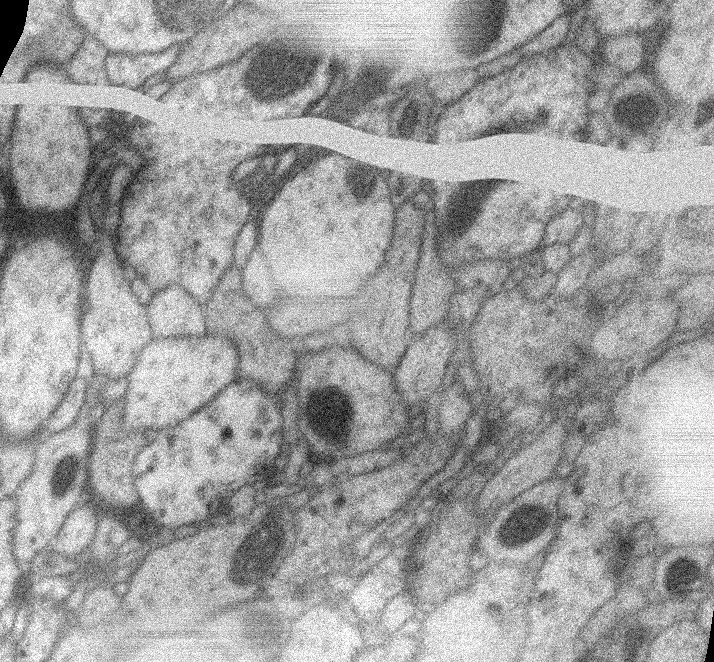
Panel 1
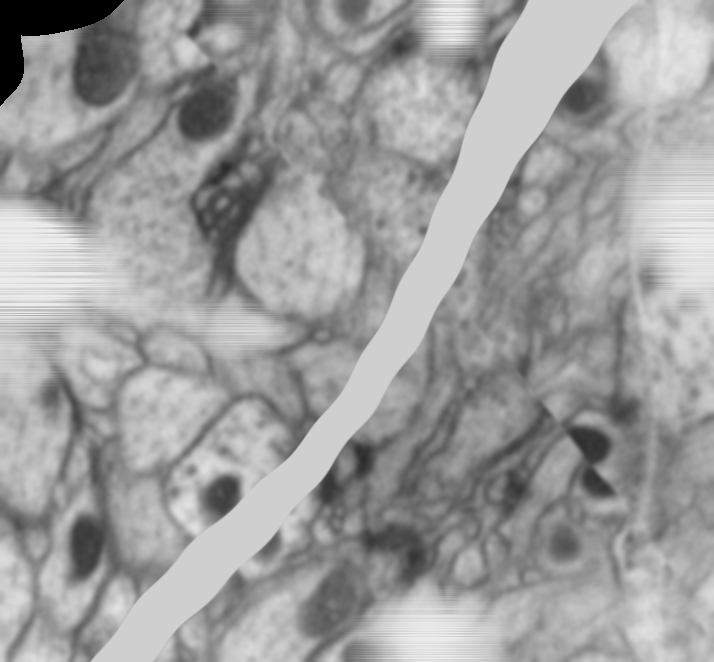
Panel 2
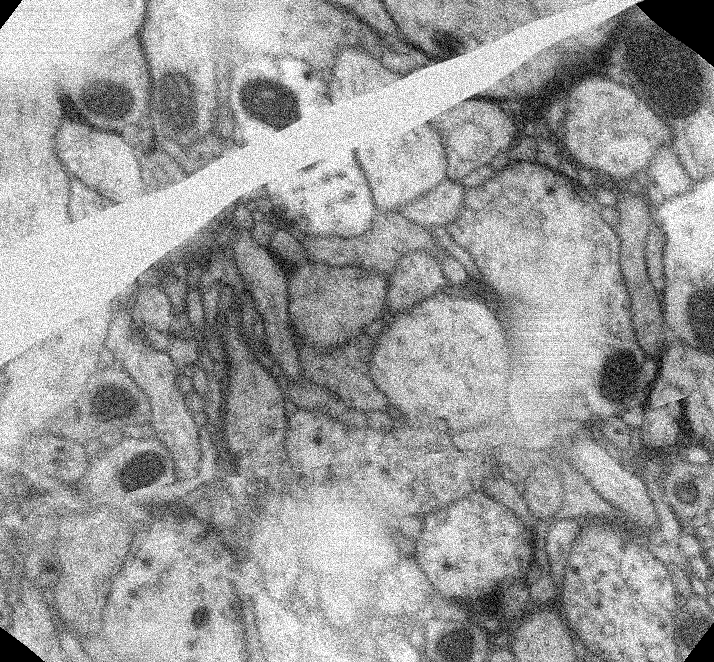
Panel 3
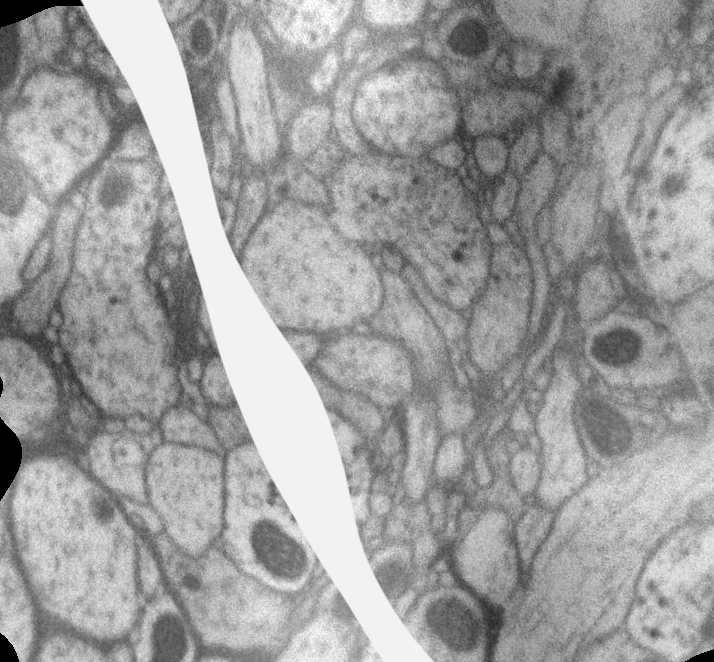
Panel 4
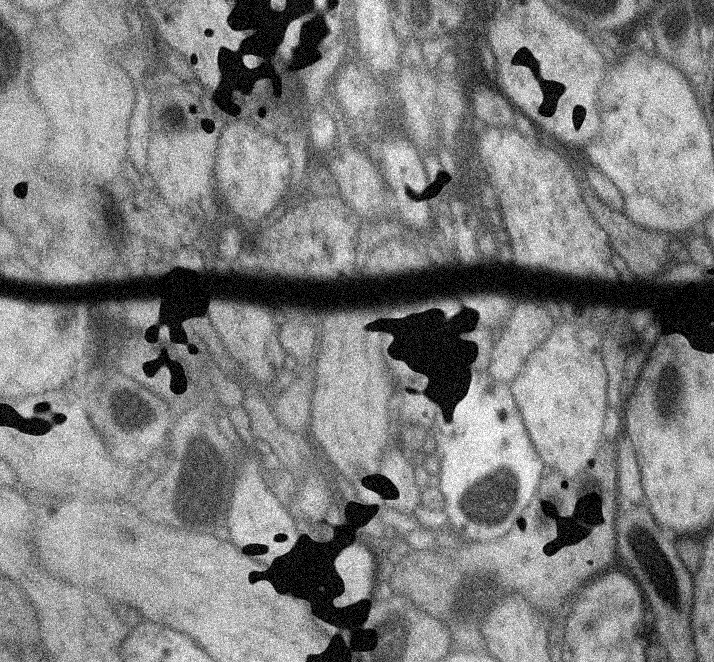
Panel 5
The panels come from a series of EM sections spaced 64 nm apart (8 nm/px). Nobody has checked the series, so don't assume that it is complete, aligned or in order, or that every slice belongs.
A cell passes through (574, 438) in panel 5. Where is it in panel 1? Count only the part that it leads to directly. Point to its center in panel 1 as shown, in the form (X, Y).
(171, 378)

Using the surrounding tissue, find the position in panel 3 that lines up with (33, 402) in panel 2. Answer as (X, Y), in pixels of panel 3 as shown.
(454, 28)

